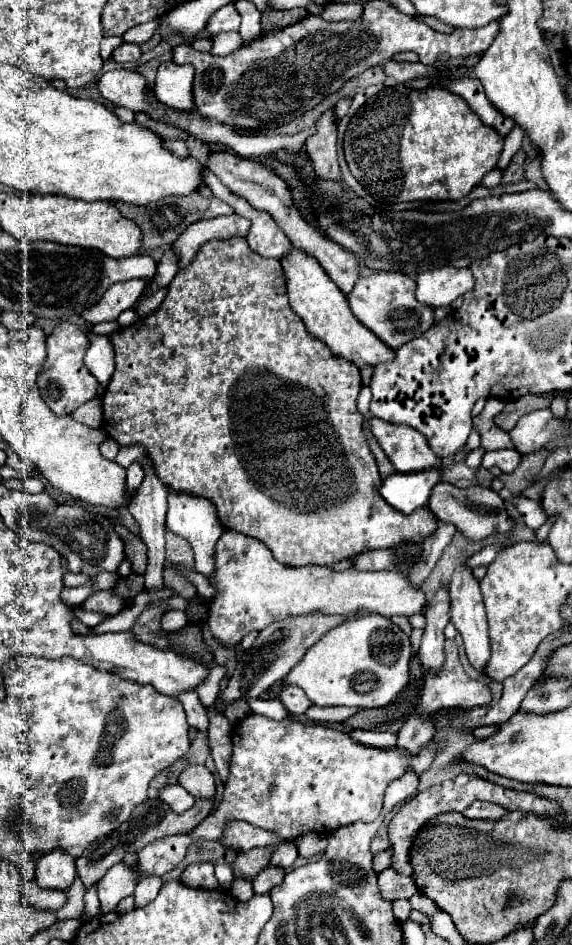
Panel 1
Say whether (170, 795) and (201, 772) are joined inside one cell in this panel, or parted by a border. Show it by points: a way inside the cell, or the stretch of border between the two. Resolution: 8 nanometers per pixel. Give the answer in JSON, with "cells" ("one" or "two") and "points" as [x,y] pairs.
{"cells":"two","points":[[179,783],[183,788],[185,788],[187,792],[190,792],[190,795],[195,796],[196,799]]}

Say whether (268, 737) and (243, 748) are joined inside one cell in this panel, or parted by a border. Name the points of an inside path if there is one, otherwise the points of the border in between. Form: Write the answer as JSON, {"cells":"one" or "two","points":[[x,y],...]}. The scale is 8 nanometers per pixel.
{"cells":"one","points":[[258,749],[247,754]]}

